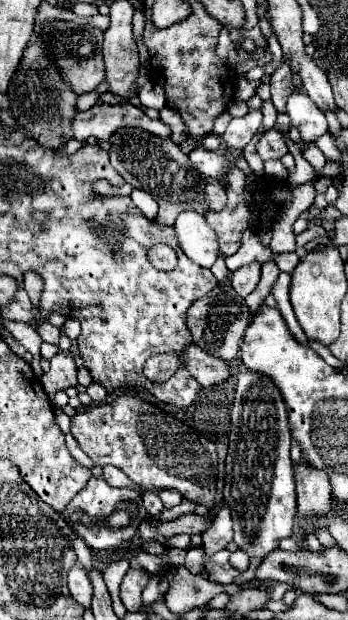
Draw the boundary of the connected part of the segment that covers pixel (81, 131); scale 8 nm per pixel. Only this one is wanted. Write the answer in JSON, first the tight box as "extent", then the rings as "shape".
{"extent":[72,103,170,141],"shape":[[[96,103],[92,109],[74,115],[72,119],[72,137],[78,141],[86,141],[88,137],[96,137],[98,141],[108,141],[118,129],[136,127],[148,133],[154,133],[162,139],[170,137],[170,127],[158,117],[150,119],[134,105],[108,105]]]}

